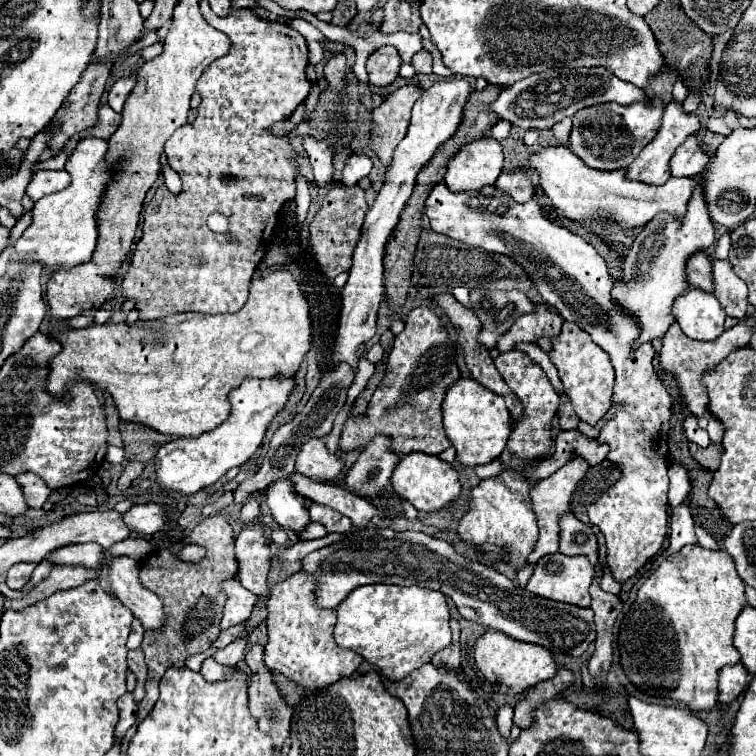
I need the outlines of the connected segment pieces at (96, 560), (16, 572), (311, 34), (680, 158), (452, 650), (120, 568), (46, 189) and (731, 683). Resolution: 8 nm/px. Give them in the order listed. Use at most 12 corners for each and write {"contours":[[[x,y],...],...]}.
{"contours":[[[66,545],[48,557],[54,565],[82,565],[104,575],[102,547]],[[18,563],[8,571],[6,585],[20,591],[28,583],[34,563]],[[294,19],[289,25],[307,42],[323,41],[323,34],[309,22]],[[692,135],[672,155],[672,177],[694,177],[708,161]],[[450,621],[452,643],[432,657],[432,663],[446,671],[462,669],[460,625]],[[130,557],[110,561],[108,581],[144,631],[164,627],[164,607],[138,581]],[[42,171],[26,189],[38,201],[44,195],[66,189],[66,171]],[[742,663],[724,667],[718,701],[732,703],[748,683]]]}

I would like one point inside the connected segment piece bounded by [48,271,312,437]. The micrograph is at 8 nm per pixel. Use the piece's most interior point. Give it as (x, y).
(173, 374)

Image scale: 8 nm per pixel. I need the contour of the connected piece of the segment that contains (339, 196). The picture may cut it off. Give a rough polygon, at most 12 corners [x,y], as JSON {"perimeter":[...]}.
{"perimeter":[[334,187],[312,219],[312,261],[326,279],[352,267],[368,203]]}

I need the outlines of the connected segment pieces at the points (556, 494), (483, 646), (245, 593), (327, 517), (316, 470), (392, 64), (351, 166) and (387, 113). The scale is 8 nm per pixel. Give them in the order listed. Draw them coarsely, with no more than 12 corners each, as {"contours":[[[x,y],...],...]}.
{"contours":[[[572,459],[532,487],[538,541],[528,565],[558,551],[558,517],[590,465]],[[486,631],[476,667],[496,693],[520,695],[556,675],[542,645]],[[234,579],[226,581],[228,601],[220,629],[244,623],[256,603]],[[312,503],[310,519],[330,533],[348,533],[352,523],[332,507]],[[324,439],[306,441],[296,473],[338,485],[344,461],[328,453]],[[396,47],[376,49],[366,63],[370,83],[390,85],[402,59]],[[352,155],[340,181],[356,185],[370,175],[374,163],[368,155]],[[408,83],[372,109],[368,145],[384,167],[404,139],[422,87]]]}

